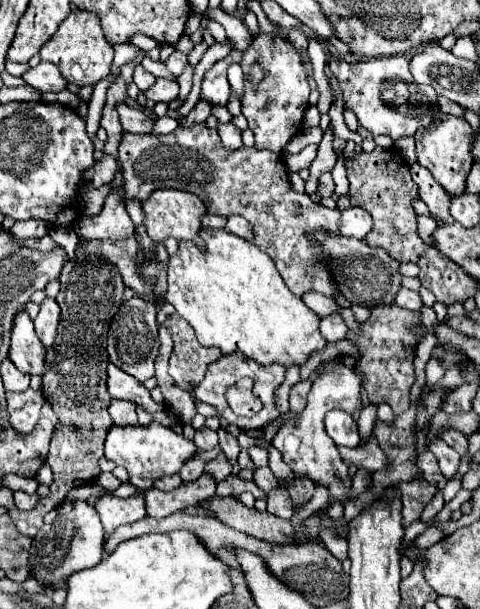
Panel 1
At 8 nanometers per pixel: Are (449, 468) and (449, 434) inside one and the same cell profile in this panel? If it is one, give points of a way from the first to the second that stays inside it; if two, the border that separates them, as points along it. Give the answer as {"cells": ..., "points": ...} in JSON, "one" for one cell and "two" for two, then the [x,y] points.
{"cells":"two","points":[[440,438],[442,438],[452,449],[455,449],[455,452],[458,452],[461,455],[461,458]]}

